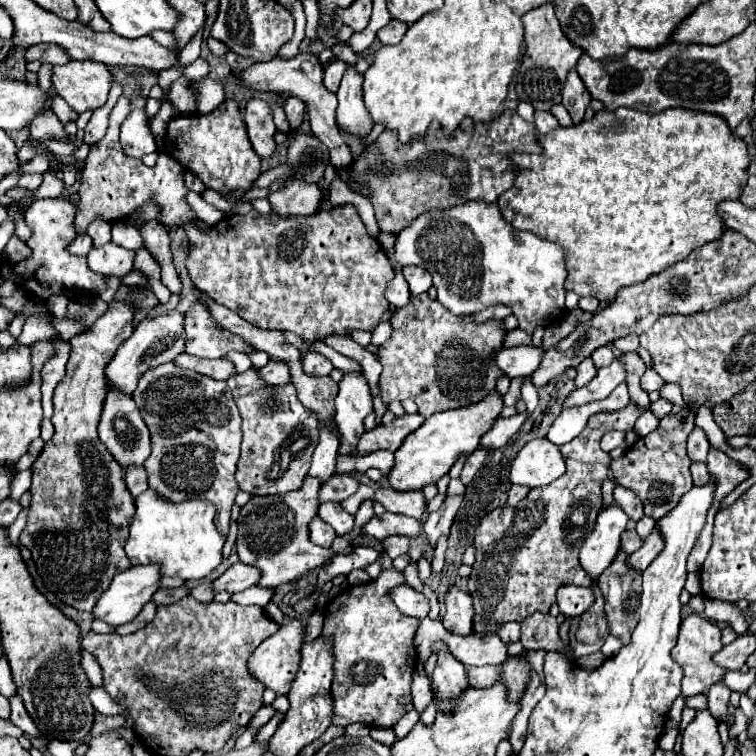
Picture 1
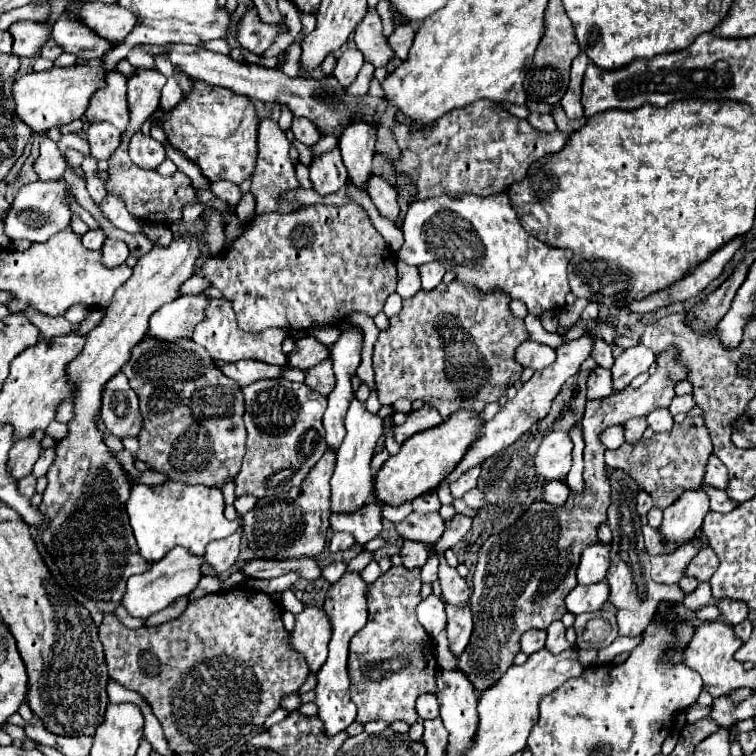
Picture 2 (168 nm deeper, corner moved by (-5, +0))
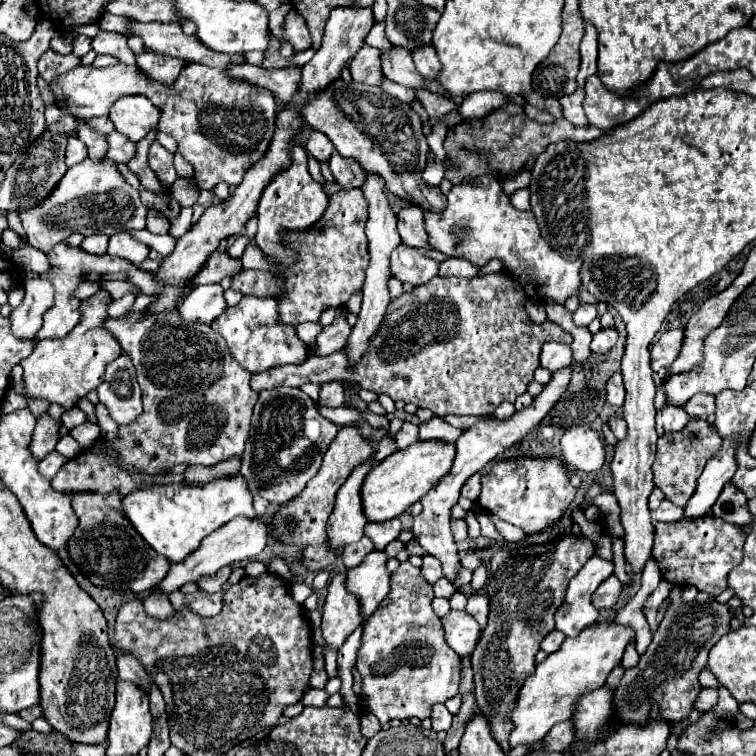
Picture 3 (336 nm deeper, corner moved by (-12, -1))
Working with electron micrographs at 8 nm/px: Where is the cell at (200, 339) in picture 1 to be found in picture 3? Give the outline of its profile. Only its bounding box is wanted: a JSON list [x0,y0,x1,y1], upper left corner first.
[210,296,308,372]

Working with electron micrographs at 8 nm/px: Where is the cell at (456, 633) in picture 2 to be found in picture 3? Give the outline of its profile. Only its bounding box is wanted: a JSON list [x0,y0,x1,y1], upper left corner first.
[466,594,488,624]

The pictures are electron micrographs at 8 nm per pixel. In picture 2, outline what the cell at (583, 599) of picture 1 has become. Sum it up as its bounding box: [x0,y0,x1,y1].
[565,583,607,615]

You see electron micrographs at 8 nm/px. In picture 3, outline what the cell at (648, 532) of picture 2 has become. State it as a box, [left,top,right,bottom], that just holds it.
[652,516,744,596]

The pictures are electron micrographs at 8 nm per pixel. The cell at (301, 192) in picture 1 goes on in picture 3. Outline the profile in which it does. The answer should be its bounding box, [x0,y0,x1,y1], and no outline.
[330,152,364,190]

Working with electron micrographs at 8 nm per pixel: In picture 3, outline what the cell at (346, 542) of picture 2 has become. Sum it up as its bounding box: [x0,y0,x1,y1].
[342,536,372,568]

